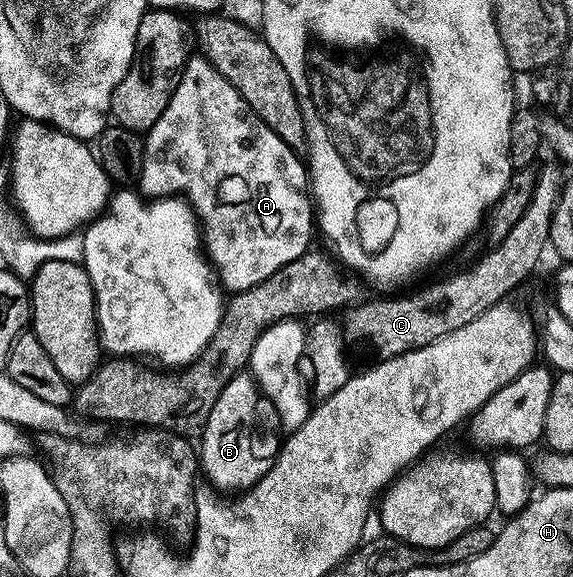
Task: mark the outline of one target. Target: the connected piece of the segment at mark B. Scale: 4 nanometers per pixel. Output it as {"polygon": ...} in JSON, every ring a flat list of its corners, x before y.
{"polygon":[[249,373,233,377,225,385,225,393,217,397,213,413,201,436,201,471,207,474,212,488,219,493,246,493,273,469,281,450,281,428,275,406,263,396,263,391]]}

